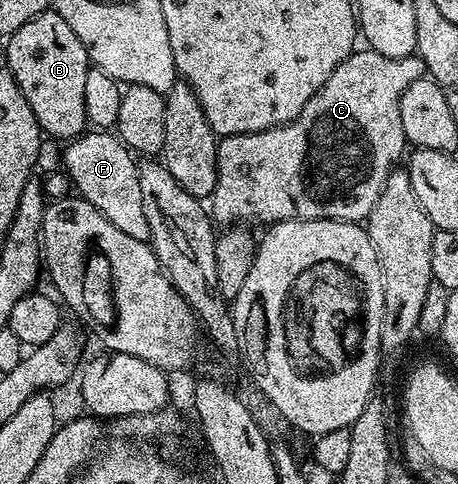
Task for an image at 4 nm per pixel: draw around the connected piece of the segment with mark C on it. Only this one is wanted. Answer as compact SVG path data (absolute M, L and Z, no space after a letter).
M361 48L350 54L344 62L341 62L339 68L335 68L335 72L331 72L327 84L319 92L315 92L315 96L311 96L311 100L307 100L303 112L299 112L299 116L295 116L295 120L285 122L282 126L272 126L269 130L260 130L250 134L224 135L217 144L217 183L211 195L211 203L213 202L213 206L211 204L212 221L217 224L222 222L220 225L225 228L232 227L234 224L253 224L249 222L265 222L264 224L286 222L292 218L330 218L340 222L364 223L375 208L389 175L400 163L397 161L400 160L401 153L403 153L403 158L407 150L403 120L399 120L399 100L403 96L403 92L407 92L407 84L426 77L426 74L424 64L416 56L392 58L368 48Z

